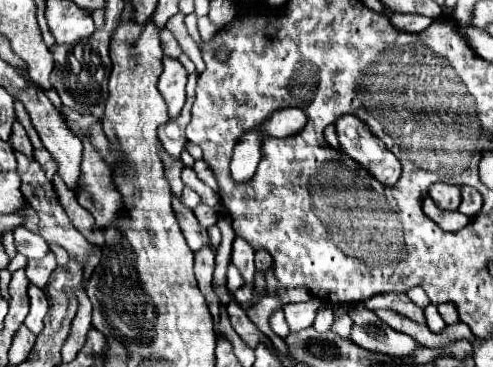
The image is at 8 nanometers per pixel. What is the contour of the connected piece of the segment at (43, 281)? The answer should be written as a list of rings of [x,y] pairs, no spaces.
[[[49,251],[49,255],[47,257],[43,257],[41,261],[29,261],[29,265],[27,265],[27,277],[29,277],[29,281],[33,283],[33,285],[37,285],[37,287],[45,287],[47,285],[47,281],[49,281],[49,277],[51,277],[51,273],[53,273],[53,269],[57,267],[57,261],[55,261],[55,255]]]

